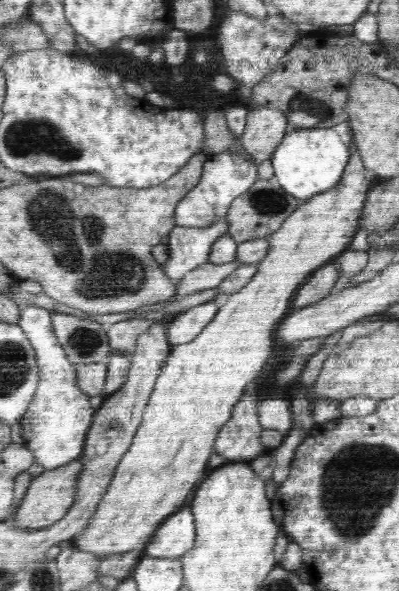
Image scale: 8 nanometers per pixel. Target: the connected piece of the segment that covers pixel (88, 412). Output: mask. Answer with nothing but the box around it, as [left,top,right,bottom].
[18,304,96,470]

